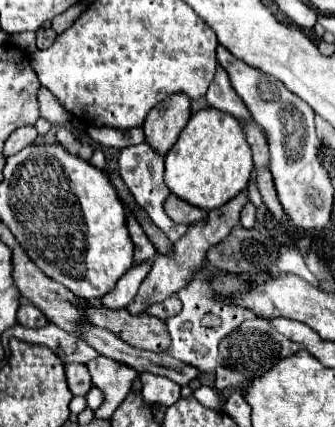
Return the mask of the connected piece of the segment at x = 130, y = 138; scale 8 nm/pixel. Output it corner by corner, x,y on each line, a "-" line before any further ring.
89,127
87,133
89,133
89,137
91,137
93,141
97,141
99,145
119,147
119,149
121,149
121,147
127,147
127,145
135,145
135,143
145,141
141,129
129,131
129,133
121,133
121,131
115,131
115,129
111,129
111,127

